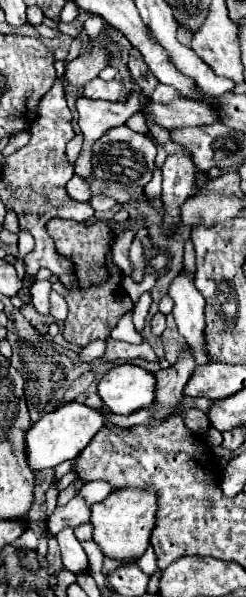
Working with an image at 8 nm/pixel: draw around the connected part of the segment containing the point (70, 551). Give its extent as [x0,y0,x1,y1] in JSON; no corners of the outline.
[57,528,89,574]

